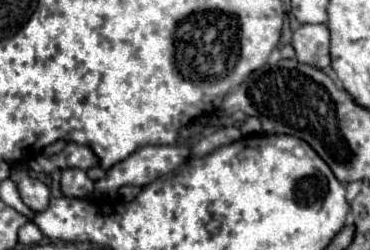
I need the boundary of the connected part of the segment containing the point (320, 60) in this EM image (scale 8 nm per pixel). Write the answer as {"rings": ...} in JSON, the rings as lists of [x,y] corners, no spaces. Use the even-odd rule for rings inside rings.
{"rings":[[[304,24],[300,26],[294,36],[294,50],[296,58],[302,64],[314,66],[318,70],[324,70],[330,66],[330,32],[326,24]]]}

